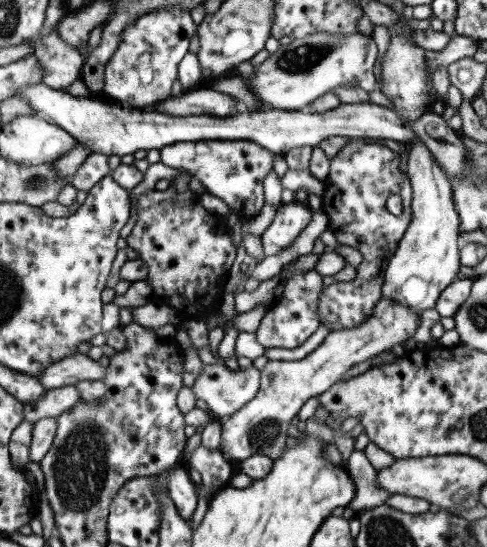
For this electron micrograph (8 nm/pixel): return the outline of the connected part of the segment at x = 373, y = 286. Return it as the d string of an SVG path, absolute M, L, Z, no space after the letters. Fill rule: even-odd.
M361 139L349 140L339 153L329 159L329 171L322 181L324 191L320 208L336 242L360 252L362 256L353 280L334 281L318 293L315 312L320 325L328 328L329 332L361 326L373 316L374 306L381 298L387 263L411 220L411 186L407 173L401 172L398 164L400 157L388 147ZM391 194L398 194L401 198L402 213L398 216L388 212L384 205Z

